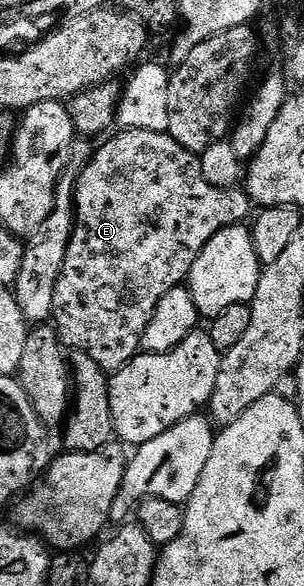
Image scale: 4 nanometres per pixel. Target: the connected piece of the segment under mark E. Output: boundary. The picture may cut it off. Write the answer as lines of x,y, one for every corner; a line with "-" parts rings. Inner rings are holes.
128,129
119,132
118,136
108,137
110,140
77,176
75,223
67,258
63,258
63,270
55,286
52,319
54,325
62,329
70,327
71,335
81,335
87,343
93,344
88,345
87,351
106,370
127,366
127,362
142,351
141,339
161,299
172,288
182,287
188,281
195,258
199,258
203,246
207,246
219,230
232,224
245,224
255,208
249,193
240,187
211,186
211,182
203,178
200,155
175,142
168,131

